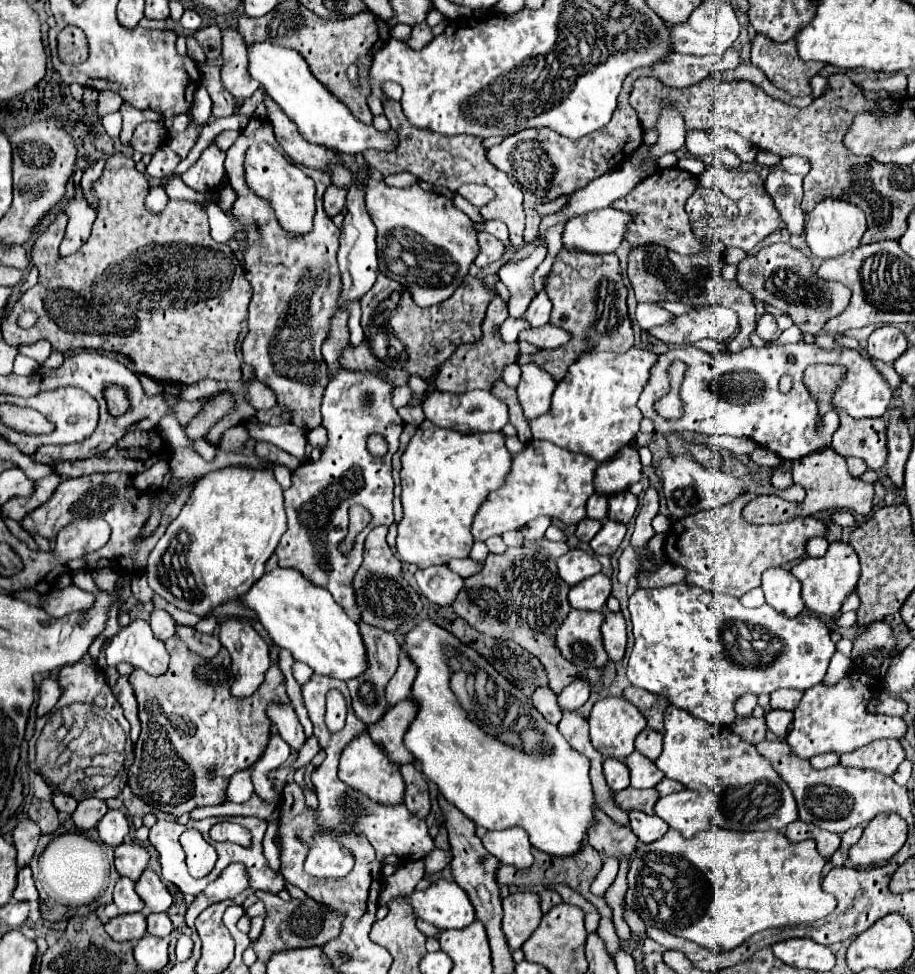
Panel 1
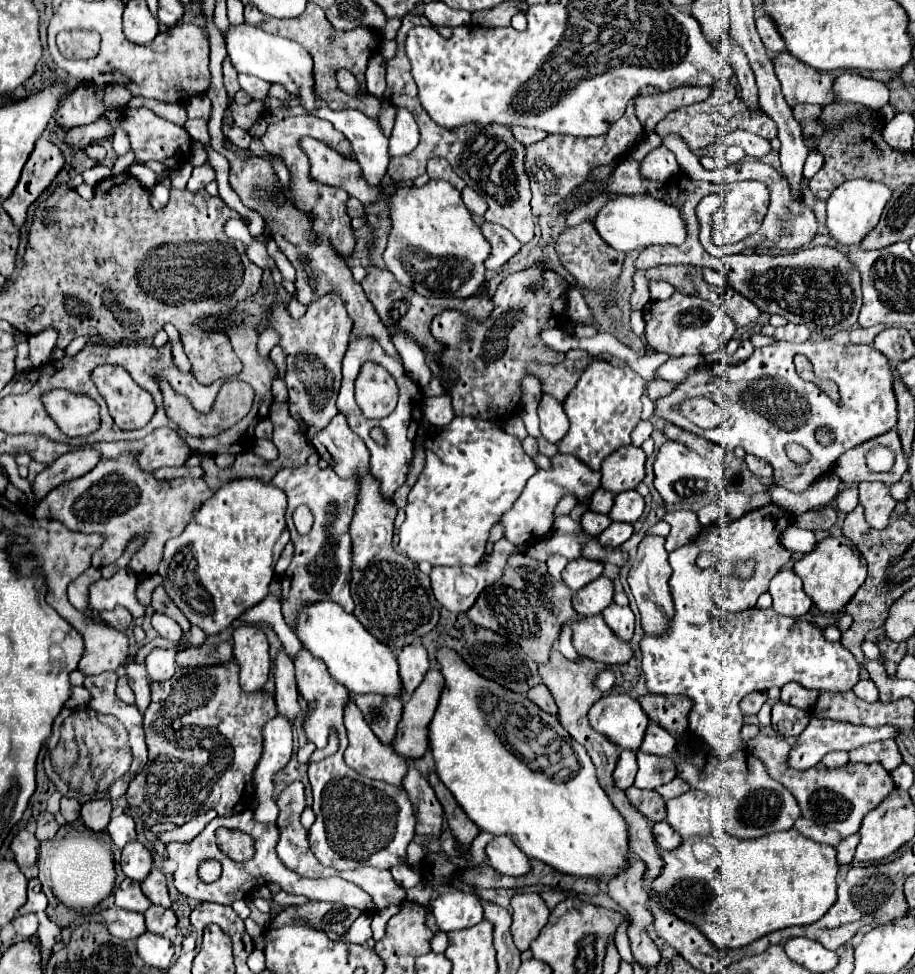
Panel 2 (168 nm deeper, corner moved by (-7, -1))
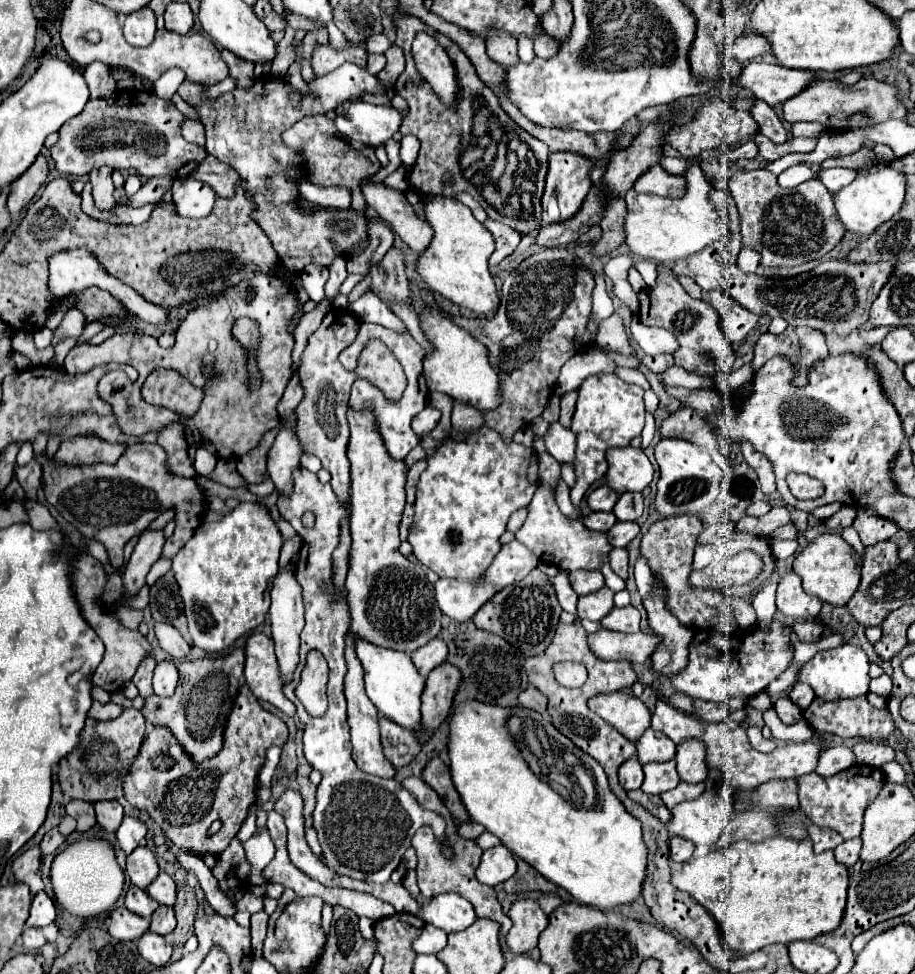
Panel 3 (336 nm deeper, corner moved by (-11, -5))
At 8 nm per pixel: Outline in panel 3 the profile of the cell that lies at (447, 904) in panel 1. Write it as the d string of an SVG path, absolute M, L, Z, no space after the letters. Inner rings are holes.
M438 894L418 910L418 918L450 934L466 930L476 920L476 912L460 894Z

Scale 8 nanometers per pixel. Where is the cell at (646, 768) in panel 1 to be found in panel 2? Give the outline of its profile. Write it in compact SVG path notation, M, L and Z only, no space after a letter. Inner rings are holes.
M638 752L638 774L636 774L636 788L642 790L654 790L662 784L668 784L676 776L676 768L670 758L652 756L646 752Z

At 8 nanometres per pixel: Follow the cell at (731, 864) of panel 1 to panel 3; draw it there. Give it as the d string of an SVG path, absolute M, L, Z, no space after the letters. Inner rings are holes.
M774 836L758 844L740 840L724 850L716 850L702 858L692 858L684 864L678 864L672 870L672 884L678 890L686 890L698 904L702 904L714 916L720 926L722 938L730 950L750 954L768 944L814 940L820 934L834 932L840 926L846 908L848 868L834 860L832 850L814 854L810 840L796 842Z

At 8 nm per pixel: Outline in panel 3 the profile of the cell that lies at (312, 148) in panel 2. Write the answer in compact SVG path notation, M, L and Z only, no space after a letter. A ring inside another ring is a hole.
M370 180L364 182L362 192L366 204L376 210L416 254L424 254L424 248L432 242L432 228L426 220L416 216L406 196L402 192L388 190L382 182L372 184Z

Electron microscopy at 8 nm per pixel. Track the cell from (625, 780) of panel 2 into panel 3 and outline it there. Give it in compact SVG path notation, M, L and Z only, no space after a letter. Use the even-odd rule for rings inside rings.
M638 758L626 760L626 762L620 766L618 774L620 774L620 786L622 786L624 790L636 790L636 788L642 786L644 774L642 774L642 764L638 762Z

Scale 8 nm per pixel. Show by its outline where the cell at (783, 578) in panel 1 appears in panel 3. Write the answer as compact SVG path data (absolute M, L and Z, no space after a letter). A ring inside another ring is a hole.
M790 572L778 584L776 608L784 616L808 620L808 618L818 616L818 612L822 608L822 602L820 602L820 598L814 598L814 596L806 594L804 588L802 588L800 576L794 574L794 572Z

